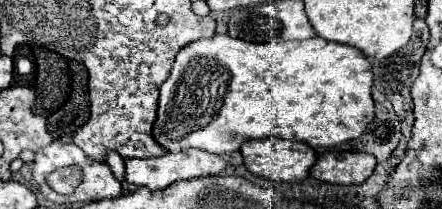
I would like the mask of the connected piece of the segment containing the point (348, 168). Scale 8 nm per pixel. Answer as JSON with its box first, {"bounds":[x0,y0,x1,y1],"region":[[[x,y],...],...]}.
{"bounds":[310,150,376,186],"region":[[[326,150],[318,154],[310,174],[316,180],[328,182],[328,184],[350,186],[350,184],[366,182],[368,176],[374,172],[374,166],[376,166],[376,160],[372,160],[370,154]]]}

